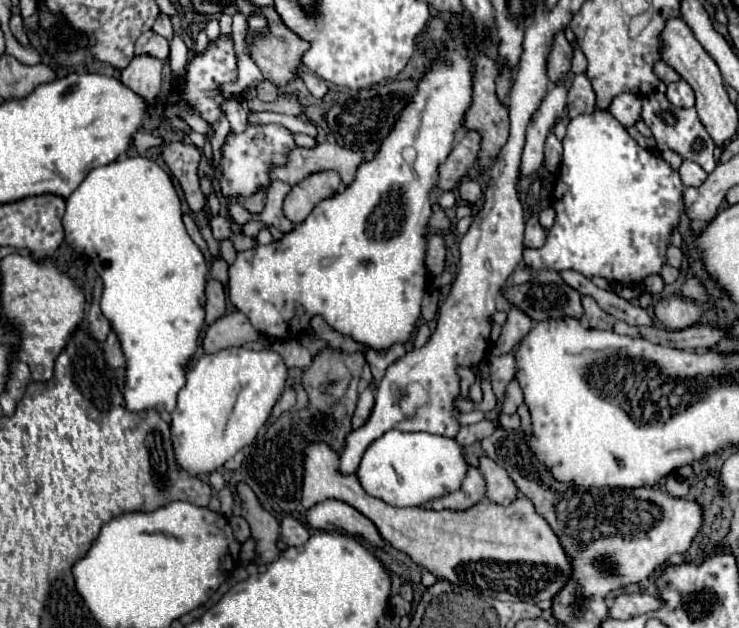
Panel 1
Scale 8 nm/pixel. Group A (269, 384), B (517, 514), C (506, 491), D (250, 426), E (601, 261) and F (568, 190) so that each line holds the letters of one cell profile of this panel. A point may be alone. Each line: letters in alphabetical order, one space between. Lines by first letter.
A D
B
C
E F

